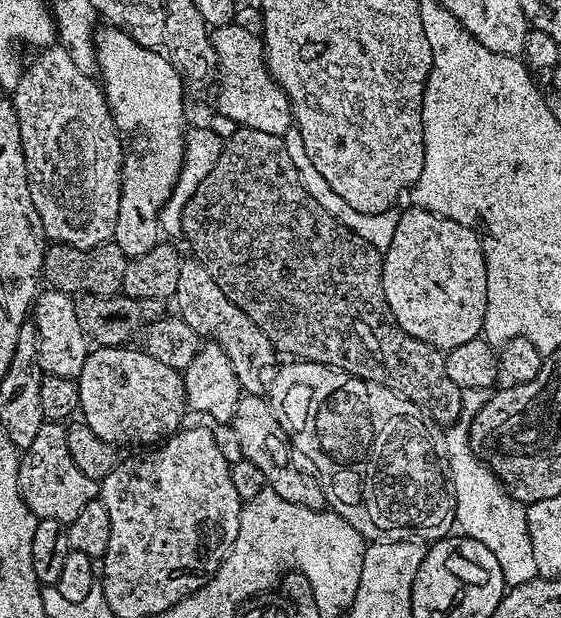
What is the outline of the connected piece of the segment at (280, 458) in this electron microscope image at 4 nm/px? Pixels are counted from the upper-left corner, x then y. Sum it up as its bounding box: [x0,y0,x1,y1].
[230,394,325,510]

